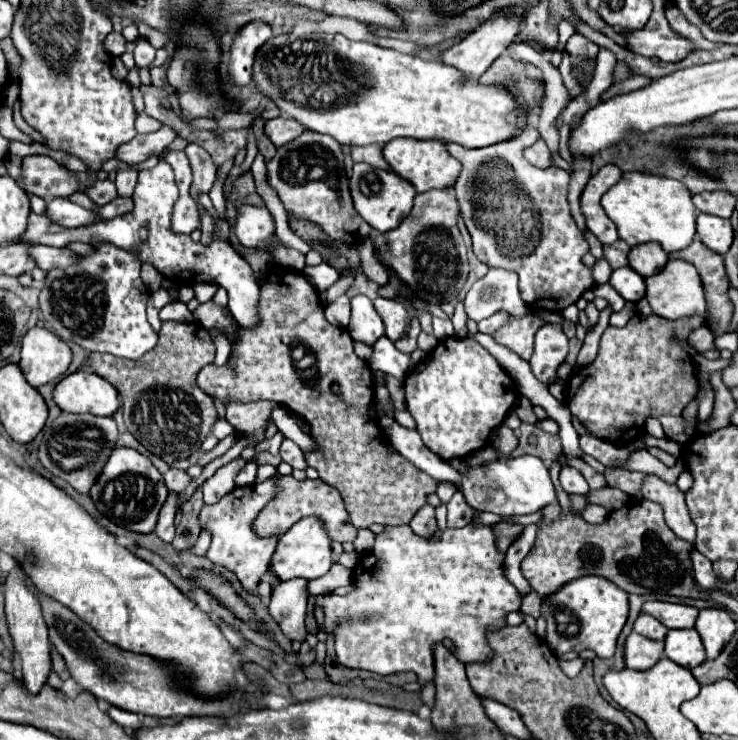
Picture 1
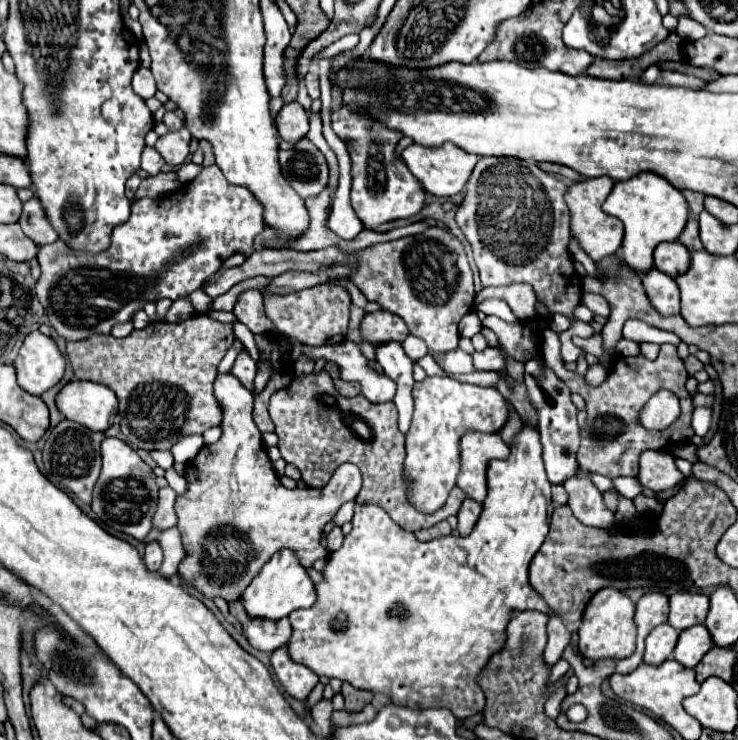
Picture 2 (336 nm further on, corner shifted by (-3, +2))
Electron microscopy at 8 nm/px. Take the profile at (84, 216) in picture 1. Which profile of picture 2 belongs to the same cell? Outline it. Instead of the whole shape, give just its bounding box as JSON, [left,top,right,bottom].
[19,197,59,245]

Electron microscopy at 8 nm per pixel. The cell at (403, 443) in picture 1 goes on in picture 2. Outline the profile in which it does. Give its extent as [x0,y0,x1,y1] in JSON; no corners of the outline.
[375,341,413,435]

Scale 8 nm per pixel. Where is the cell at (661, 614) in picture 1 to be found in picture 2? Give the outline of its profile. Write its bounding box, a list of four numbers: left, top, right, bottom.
[669,593,709,631]

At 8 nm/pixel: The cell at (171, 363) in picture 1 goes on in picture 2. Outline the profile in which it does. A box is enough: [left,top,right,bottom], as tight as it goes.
[67,313,235,449]

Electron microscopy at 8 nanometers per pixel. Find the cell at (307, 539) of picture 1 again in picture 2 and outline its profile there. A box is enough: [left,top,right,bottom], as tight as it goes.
[243,549,317,619]

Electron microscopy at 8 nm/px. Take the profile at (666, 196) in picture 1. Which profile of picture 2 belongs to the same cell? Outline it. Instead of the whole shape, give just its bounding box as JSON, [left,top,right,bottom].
[603,171,689,273]

